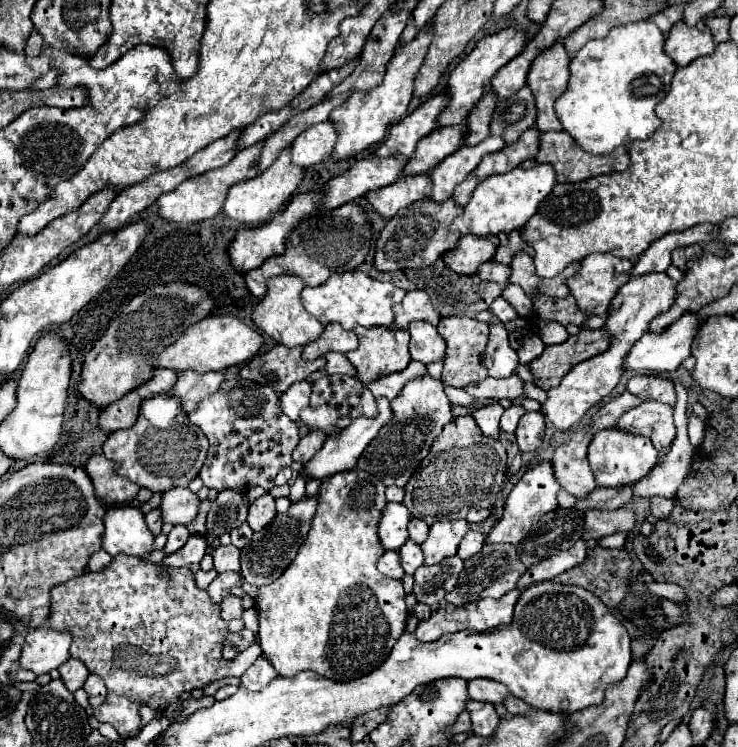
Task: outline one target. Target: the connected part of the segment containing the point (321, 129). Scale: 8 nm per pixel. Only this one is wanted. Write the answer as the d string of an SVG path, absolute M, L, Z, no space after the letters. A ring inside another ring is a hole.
M325 121L309 127L291 143L291 161L301 169L309 169L311 165L321 163L333 149L337 139L335 127Z

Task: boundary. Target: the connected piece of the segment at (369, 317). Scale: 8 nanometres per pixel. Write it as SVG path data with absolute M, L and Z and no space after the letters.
M347 271L335 273L319 287L305 287L301 293L305 309L319 319L323 325L339 323L343 329L355 329L357 325L363 327L391 327L393 325L393 303L399 303L405 297L405 289L397 287L395 283L375 281L363 271Z

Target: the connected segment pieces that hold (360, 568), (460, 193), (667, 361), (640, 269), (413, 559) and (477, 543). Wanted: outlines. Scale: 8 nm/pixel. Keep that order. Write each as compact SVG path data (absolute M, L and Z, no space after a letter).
M351 469L323 479L317 513L301 551L277 581L259 589L261 593L255 599L259 613L257 641L279 677L293 677L309 669L333 681L351 681L363 673L371 673L389 657L393 645L405 631L409 613L401 581L377 571L377 561L385 553L377 537L377 525L385 505L385 485L367 471Z
M471 173L469 177L465 177L465 181L459 183L457 189L455 189L455 193L453 193L453 199L457 201L457 205L469 203L469 199L471 199L471 195L473 195L473 191L475 191L477 185L479 185L479 177L477 175Z
M683 313L679 321L663 329L661 333L651 333L647 331L627 353L623 359L623 369L625 371L675 371L689 355L691 355L691 343L693 337L697 335L697 323L699 319L693 313Z
M701 223L701 225L691 227L687 231L667 233L663 237L659 237L639 257L637 265L631 269L631 277L641 277L641 275L651 273L651 271L667 271L667 267L671 265L671 251L673 249L677 249L677 247L689 247L689 245L695 245L695 243L709 241L715 233L717 233L715 225Z
M411 539L399 549L399 555L401 555L401 565L403 565L407 575L413 575L415 569L421 567L423 561L425 561L425 555L421 553L421 547L417 543L413 543Z
M469 531L467 537L461 541L457 555L459 555L461 559L469 559L469 557L473 557L475 553L481 551L483 543L485 543L485 535L483 535L483 533L479 533L479 531Z

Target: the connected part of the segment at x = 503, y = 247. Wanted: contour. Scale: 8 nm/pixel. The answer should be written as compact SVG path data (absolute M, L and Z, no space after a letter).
M515 229L513 233L499 233L499 247L497 247L497 253L495 253L495 261L497 263L505 263L509 265L513 255L517 251L529 251L529 255L533 255L533 249L527 245L527 241L521 237L521 231Z

